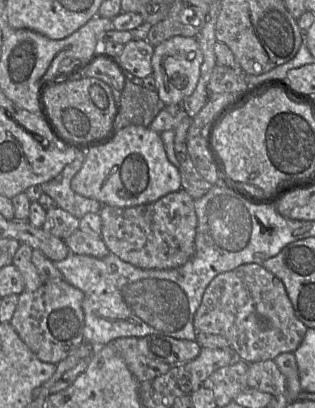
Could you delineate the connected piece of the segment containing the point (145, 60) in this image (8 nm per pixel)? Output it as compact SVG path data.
M131 40L118 56L124 68L139 79L152 75L151 58L154 47L146 40Z

